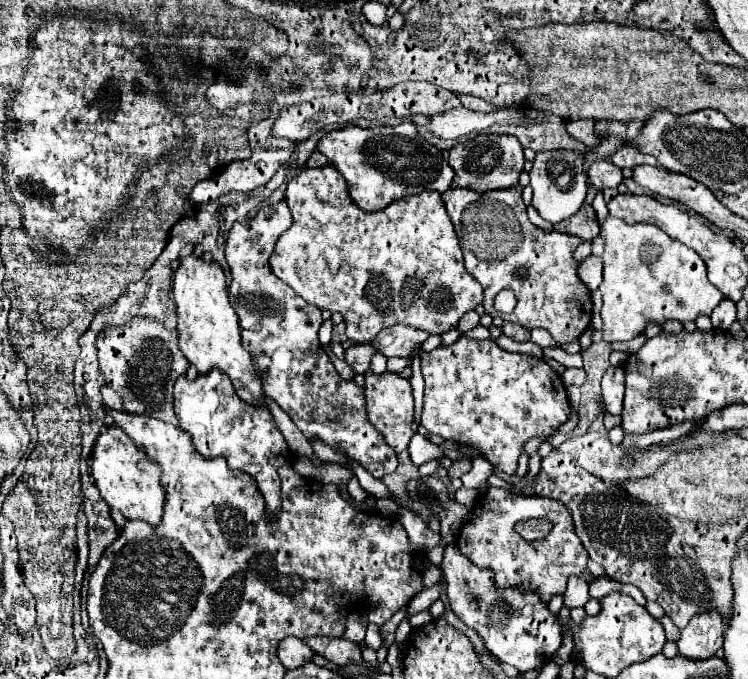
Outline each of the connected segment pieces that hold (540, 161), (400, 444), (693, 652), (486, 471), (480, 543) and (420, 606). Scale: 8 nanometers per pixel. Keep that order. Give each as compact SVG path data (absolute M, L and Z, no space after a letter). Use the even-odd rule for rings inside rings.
M545 150L535 156L529 178L533 188L533 208L541 218L555 224L573 216L581 208L587 192L587 176L583 164L585 156L577 150Z
M371 370L365 372L365 400L367 400L367 418L369 422L381 432L383 440L399 454L407 450L409 440L413 436L411 422L413 422L413 394L411 394L411 384L409 380L393 374L393 372L383 372L383 374L373 374Z
M705 610L691 618L677 640L681 656L687 658L709 658L723 646L725 622L717 610Z
M477 456L477 458L473 458L473 468L461 476L461 482L467 488L477 488L479 484L487 482L487 478L493 474L493 470L495 470L495 466L489 460Z
M489 488L479 502L475 504L473 518L465 524L457 536L457 546L461 552L481 568L491 568L495 572L495 582L501 588L509 586L525 586L535 590L543 602L549 602L555 594L565 592L565 582L569 574L585 574L591 580L591 572L587 570L587 550L573 530L573 522L569 518L569 510L565 510L563 502L541 496L513 496L505 488ZM529 518L549 518L553 530L543 540L527 542L515 530L515 522Z
M433 584L431 588L425 588L421 590L407 606L407 620L417 614L417 612L423 612L423 610L429 610L429 606L441 596L441 584Z

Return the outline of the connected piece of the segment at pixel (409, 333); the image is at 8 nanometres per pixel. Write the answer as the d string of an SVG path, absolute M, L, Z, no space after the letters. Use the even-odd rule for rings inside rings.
M395 324L389 326L385 330L381 330L375 340L371 340L369 344L381 352L383 356L397 356L397 358L407 358L417 346L421 346L427 340L427 332L417 330L417 328L409 328L403 324Z

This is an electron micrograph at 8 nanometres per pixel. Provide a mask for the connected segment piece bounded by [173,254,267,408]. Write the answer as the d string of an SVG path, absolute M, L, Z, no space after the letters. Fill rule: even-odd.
M195 254L181 258L179 270L173 276L173 298L177 304L179 348L189 364L193 364L199 374L207 374L209 370L225 372L243 402L265 408L263 384L251 356L241 346L239 318L227 298L227 282L221 266L217 262L205 262Z

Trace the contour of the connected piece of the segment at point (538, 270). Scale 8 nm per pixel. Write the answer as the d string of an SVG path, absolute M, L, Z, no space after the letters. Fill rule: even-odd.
M513 186L513 190L493 190L493 194L473 194L473 190L449 188L441 198L459 236L465 268L483 286L483 306L487 314L517 322L527 330L543 328L559 346L573 342L591 326L591 292L579 278L579 262L573 258L575 248L583 240L533 226L521 200L521 186ZM519 266L527 268L527 278L513 276ZM503 288L511 288L517 298L517 306L511 314L501 314L493 308L493 300Z

